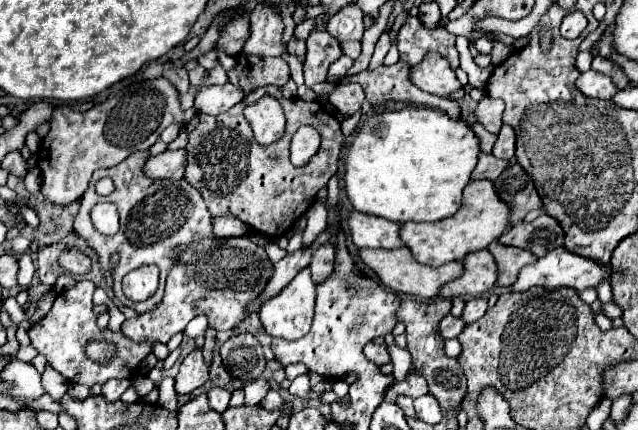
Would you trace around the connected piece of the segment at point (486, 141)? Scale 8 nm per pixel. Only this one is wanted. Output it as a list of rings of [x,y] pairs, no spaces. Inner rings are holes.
[[[462,115],[460,118],[473,129],[474,133],[479,138],[481,150],[483,150],[485,153],[491,153],[494,142],[497,140],[497,135],[491,134],[479,123],[475,122],[472,124],[471,122],[468,122]]]

